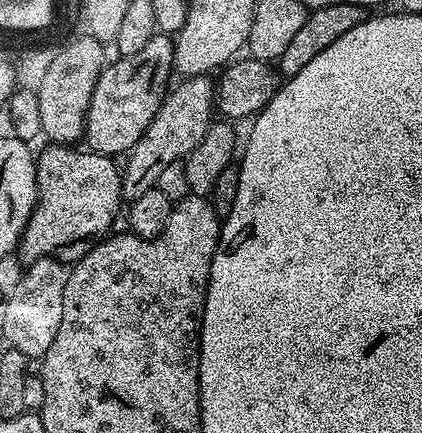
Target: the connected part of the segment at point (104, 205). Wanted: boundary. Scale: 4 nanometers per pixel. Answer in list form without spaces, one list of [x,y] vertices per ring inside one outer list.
[[[49,143],[47,147],[36,156],[36,208],[24,228],[18,256],[21,256],[24,262],[31,262],[43,256],[52,256],[63,262],[75,262],[81,260],[95,244],[100,243],[113,231],[112,223],[115,222],[116,215],[119,212],[121,215],[122,212],[122,172],[113,157],[103,156],[100,152],[79,152],[79,147],[67,144]]]

